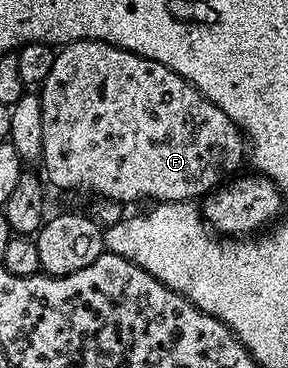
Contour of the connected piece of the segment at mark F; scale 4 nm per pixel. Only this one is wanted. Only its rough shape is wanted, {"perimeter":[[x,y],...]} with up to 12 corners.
{"perimeter":[[78,40],[40,86],[45,179],[188,200],[248,156],[168,66]]}

